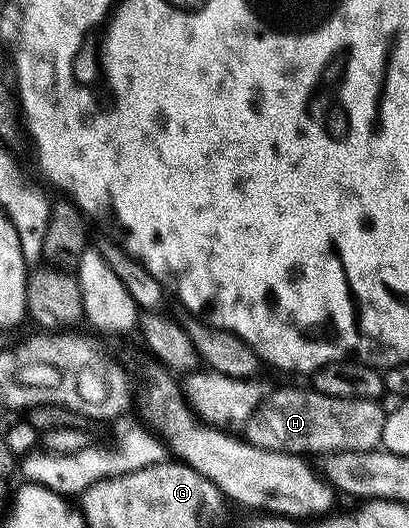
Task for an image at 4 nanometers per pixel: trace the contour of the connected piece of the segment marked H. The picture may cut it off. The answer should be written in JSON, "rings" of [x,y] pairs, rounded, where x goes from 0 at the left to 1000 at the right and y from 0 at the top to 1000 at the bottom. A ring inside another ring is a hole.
{"rings":[[[677,737],[655,746],[638,769],[594,807],[597,833],[623,847],[685,858],[836,858],[897,854],[932,843],[946,784],[932,759],[907,756],[819,756],[809,748],[746,737]]]}

